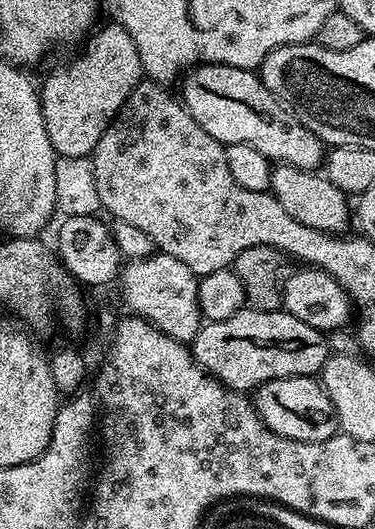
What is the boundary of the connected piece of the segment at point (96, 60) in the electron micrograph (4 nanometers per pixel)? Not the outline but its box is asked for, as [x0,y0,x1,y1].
[39,22,143,157]

